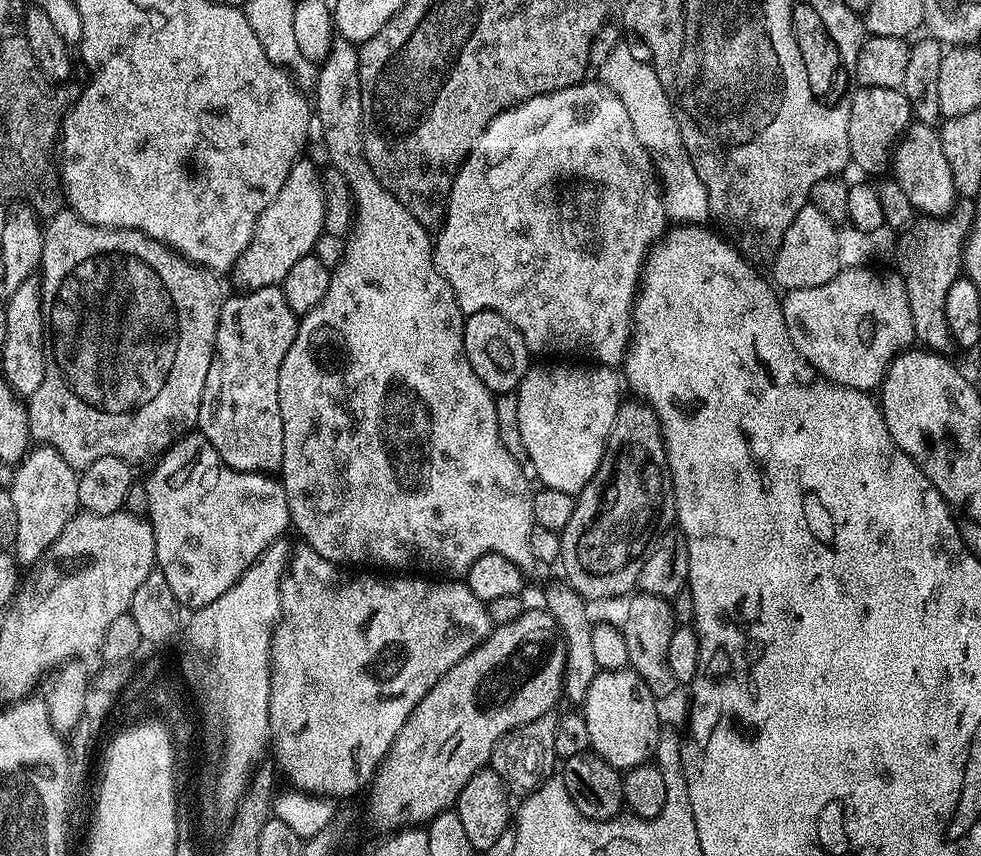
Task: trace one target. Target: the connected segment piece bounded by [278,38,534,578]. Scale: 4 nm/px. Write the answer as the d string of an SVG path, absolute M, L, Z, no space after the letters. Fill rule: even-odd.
M339 38L333 39L330 46L330 54L319 65L316 82L314 85L314 91L316 91L316 100L314 96L314 116L325 128L324 132L324 148L328 151L331 167L337 168L345 178L345 182L348 183L349 190L351 192L352 203L354 205L354 223L351 225L351 229L346 236L346 243L344 245L344 261L339 264L338 267L331 269L332 277L330 278L330 286L326 290L326 298L322 298L322 302L318 306L314 306L314 310L310 310L305 316L299 317L296 326L296 337L294 342L290 346L290 350L286 354L286 358L282 362L282 370L278 374L278 402L280 403L280 409L282 410L282 466L279 470L279 475L282 477L282 483L286 492L286 502L289 503L289 518L291 520L291 527L297 528L300 531L299 539L308 547L313 548L318 554L322 554L322 558L331 560L333 564L337 566L347 565L347 560L352 564L364 564L367 560L373 560L376 564L381 564L384 568L396 568L392 570L415 570L420 574L431 574L436 578L460 578L467 573L470 566L474 566L474 562L478 558L482 558L482 554L490 554L491 552L497 552L502 554L506 558L515 560L517 562L527 561L532 555L530 550L530 530L533 526L532 519L532 494L534 491L533 485L528 485L529 473L523 472L521 461L515 460L510 454L510 450L506 450L506 446L502 446L502 438L498 438L498 414L496 413L496 396L488 391L486 385L478 378L478 374L474 374L474 370L470 366L470 362L466 358L466 350L464 349L464 321L466 319L465 313L460 311L458 302L456 301L456 295L454 290L446 282L444 275L436 269L436 261L434 259L434 240L430 235L429 229L423 228L413 216L404 209L404 207L396 201L393 196L387 192L382 186L382 182L378 182L378 178L374 174L374 170L368 165L368 160L364 157L364 141L362 139L362 129L360 126L360 75L358 74L358 58L360 57L357 45L351 44L349 40L342 40ZM320 316L324 316L324 322L328 326L342 326L342 336L346 338L346 344L348 344L348 350L350 350L350 356L348 356L348 369L344 374L352 376L352 378L342 378L340 374L336 376L326 376L326 372L322 372L320 368L316 368L314 360L310 358L310 352L308 352L308 338L312 340L312 336L308 332L314 332L314 326L320 328Z

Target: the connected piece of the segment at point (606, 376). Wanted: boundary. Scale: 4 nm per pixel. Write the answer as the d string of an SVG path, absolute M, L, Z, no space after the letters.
M592 362L576 363L580 364L529 367L520 380L520 387L515 389L518 428L522 430L531 471L534 476L536 471L543 487L573 494L580 493L595 478L604 448L608 445L608 436L622 407L622 380L615 367Z

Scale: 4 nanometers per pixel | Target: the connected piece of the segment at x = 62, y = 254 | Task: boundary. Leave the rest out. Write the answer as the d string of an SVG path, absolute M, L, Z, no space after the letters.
M61 210L43 225L44 249L40 259L43 298L46 305L46 328L50 339L46 344L46 374L42 386L30 393L28 421L33 441L53 448L72 468L89 468L98 458L117 456L120 460L137 462L159 457L168 451L173 443L197 427L196 419L200 413L200 399L206 386L206 378L212 369L212 354L216 351L216 331L220 321L221 277L211 268L194 264L181 256L174 248L160 240L155 240L138 232L135 228L100 228L96 224L87 224L77 212Z

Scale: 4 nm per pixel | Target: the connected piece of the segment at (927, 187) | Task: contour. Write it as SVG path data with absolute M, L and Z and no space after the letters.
M909 123L894 148L894 179L906 190L913 209L924 216L946 216L952 210L957 195L951 181L950 165L942 154L940 133L931 124Z

